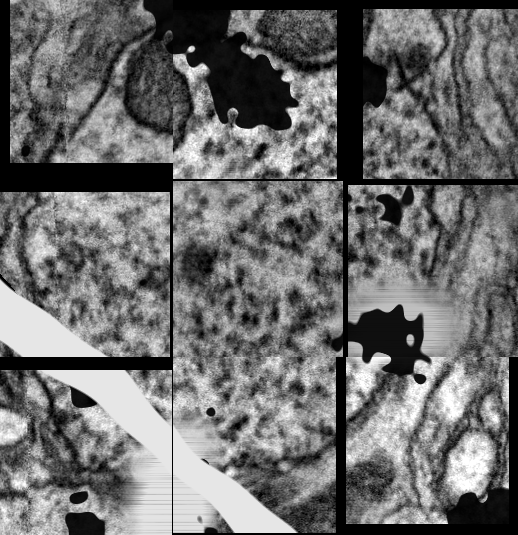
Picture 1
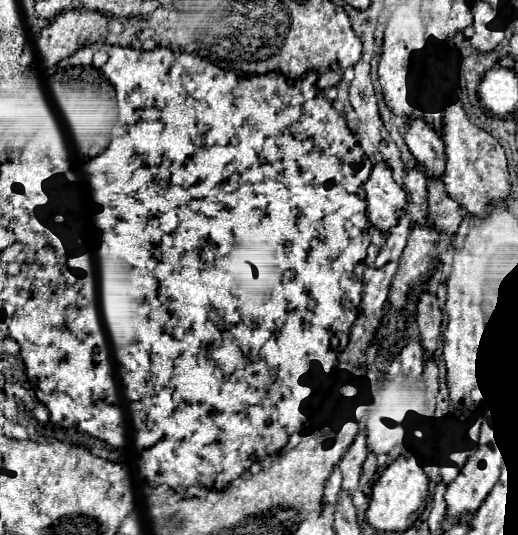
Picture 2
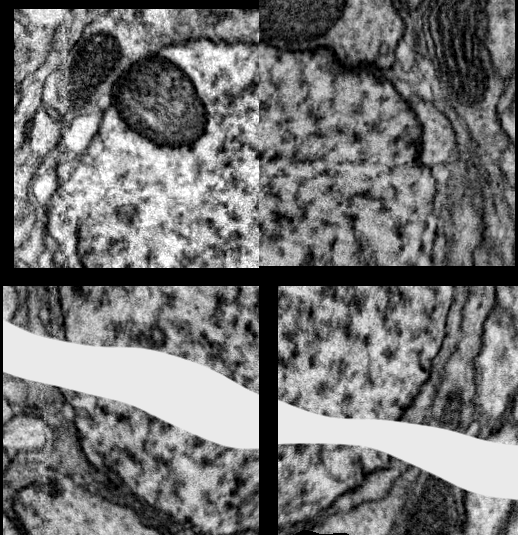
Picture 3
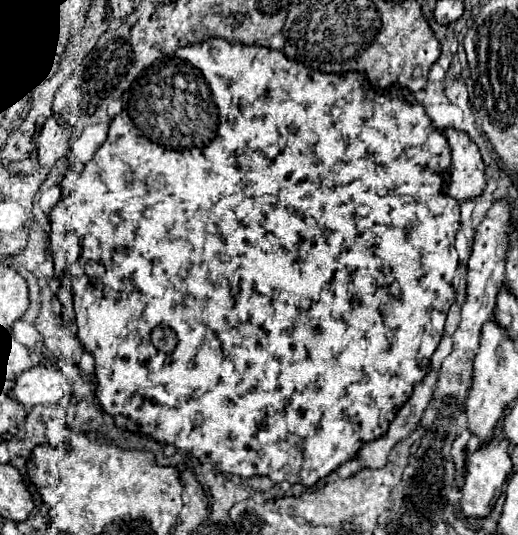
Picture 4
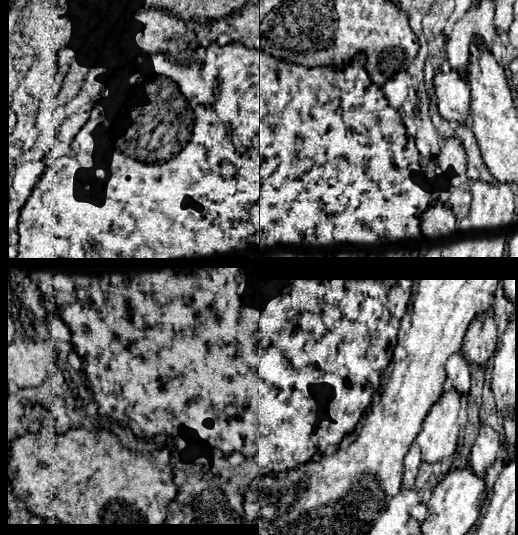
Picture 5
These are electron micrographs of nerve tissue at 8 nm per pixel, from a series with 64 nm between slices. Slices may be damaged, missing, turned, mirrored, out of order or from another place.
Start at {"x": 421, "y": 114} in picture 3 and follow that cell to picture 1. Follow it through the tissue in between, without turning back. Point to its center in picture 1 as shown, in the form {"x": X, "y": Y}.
{"x": 448, "y": 193}

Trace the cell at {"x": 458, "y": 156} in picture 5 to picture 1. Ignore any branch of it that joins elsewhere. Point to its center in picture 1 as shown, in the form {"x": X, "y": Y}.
{"x": 487, "y": 167}

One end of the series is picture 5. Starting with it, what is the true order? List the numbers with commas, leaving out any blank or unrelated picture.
5, 1, 2, 4, 3

